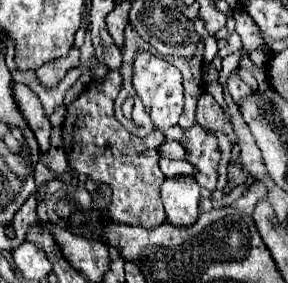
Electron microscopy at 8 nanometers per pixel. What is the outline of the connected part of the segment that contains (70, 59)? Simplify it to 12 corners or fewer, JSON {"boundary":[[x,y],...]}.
{"boundary":[[80,50],[44,64],[36,72],[44,88],[54,88],[78,66]]}

